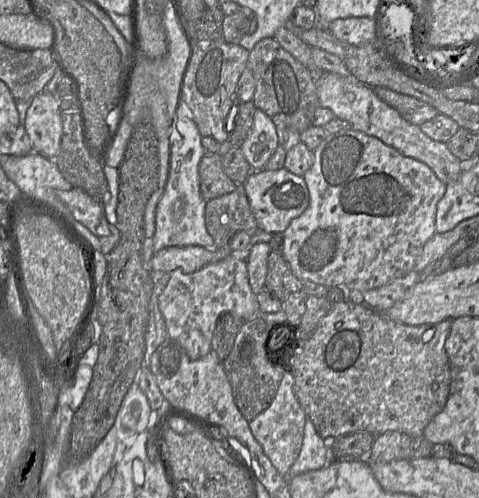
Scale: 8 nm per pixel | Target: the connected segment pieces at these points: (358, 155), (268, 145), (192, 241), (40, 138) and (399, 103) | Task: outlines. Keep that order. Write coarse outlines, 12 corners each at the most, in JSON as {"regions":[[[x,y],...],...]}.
{"regions":[[[359,130],[329,134],[281,254],[362,293],[413,278],[446,192]],[[257,109],[240,147],[252,171],[262,170],[279,145],[276,126]],[[180,99],[154,253],[215,242],[205,225],[205,150]],[[32,98],[24,128],[34,152],[54,159],[63,133],[60,99]],[[385,87],[373,89],[405,120],[421,125],[439,114],[415,97]]]}

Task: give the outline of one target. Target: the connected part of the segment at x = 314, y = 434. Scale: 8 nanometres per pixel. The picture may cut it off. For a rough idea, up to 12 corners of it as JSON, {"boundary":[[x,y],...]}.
{"boundary":[[307,418],[287,479],[326,467],[329,441]]}

